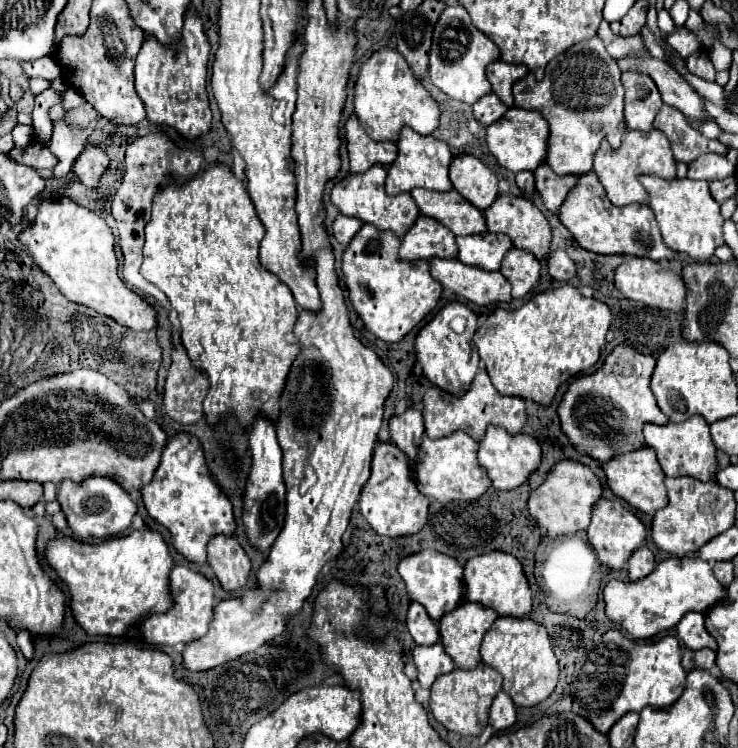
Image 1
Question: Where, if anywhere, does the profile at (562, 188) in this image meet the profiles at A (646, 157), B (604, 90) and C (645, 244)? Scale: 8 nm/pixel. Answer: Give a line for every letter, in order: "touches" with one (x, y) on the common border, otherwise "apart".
A: apart
B: touches (557, 173)
C: touches (566, 196)

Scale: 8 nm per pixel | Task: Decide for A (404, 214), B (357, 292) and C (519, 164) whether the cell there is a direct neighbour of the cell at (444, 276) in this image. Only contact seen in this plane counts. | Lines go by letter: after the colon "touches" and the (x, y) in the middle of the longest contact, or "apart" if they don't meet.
A: apart
B: touches (433, 277)
C: apart

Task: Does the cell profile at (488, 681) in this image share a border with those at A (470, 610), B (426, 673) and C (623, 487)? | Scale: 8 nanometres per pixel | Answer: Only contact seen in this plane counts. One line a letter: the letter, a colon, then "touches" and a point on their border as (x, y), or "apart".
A: touches (469, 669)
B: touches (441, 675)
C: apart

